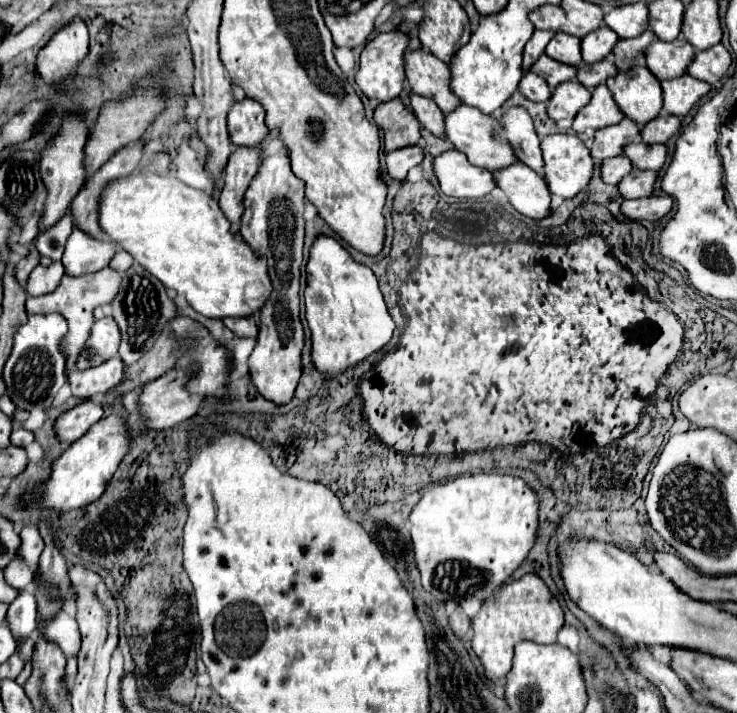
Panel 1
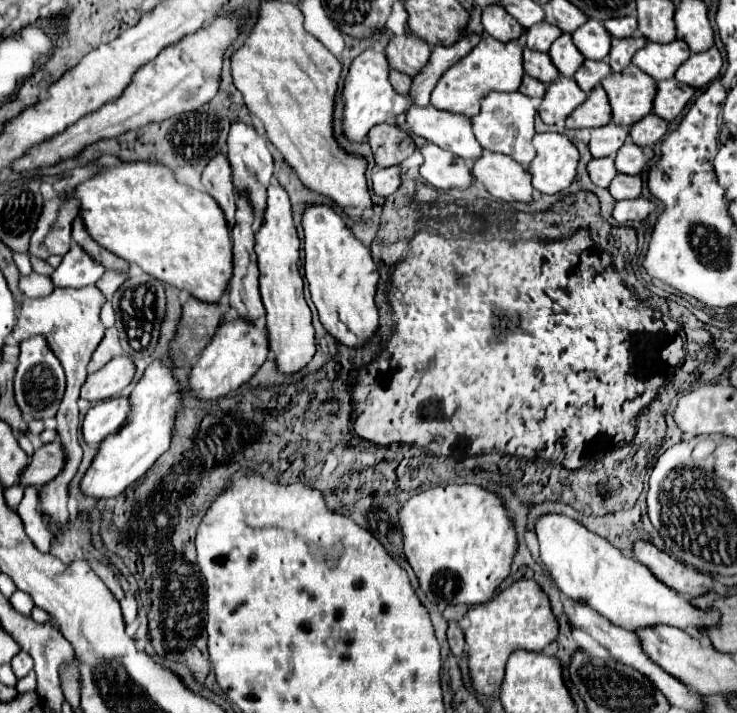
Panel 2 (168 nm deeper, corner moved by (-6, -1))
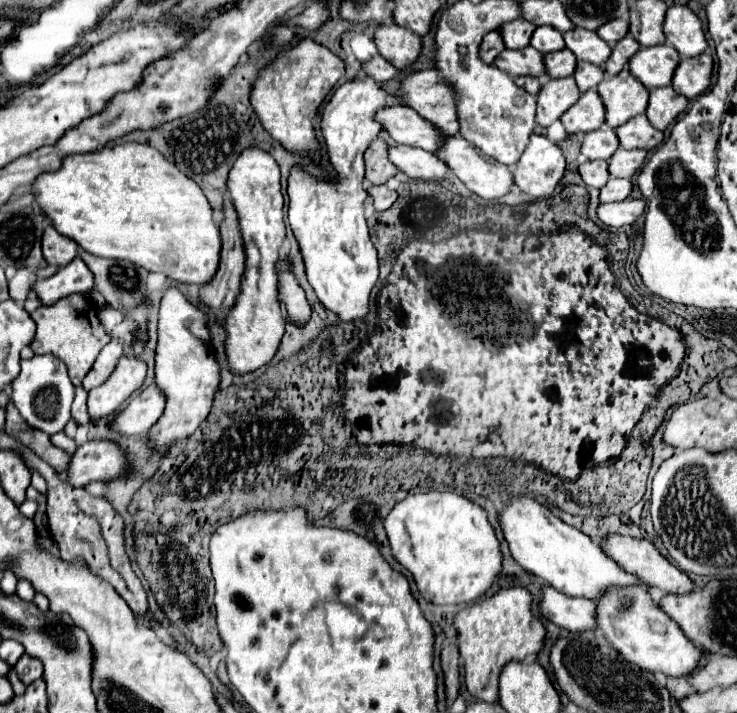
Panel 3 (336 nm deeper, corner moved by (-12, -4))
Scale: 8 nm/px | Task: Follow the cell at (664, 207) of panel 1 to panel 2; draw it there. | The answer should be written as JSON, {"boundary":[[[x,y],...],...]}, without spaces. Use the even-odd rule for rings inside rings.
{"boundary":[[[638,197],[638,199],[630,199],[630,201],[618,201],[612,209],[612,217],[620,225],[626,221],[644,221],[654,209],[656,209],[656,205],[652,201]]]}

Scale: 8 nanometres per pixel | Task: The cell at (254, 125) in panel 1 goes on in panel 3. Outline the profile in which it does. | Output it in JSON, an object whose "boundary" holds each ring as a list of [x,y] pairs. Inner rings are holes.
{"boundary":[[[246,148],[236,158],[226,186],[240,218],[246,252],[246,274],[242,280],[242,292],[226,318],[228,338],[224,348],[230,372],[242,376],[266,366],[274,358],[284,334],[284,316],[278,302],[274,268],[280,260],[280,248],[284,242],[284,198],[280,190],[280,168],[276,160],[262,148]]]}

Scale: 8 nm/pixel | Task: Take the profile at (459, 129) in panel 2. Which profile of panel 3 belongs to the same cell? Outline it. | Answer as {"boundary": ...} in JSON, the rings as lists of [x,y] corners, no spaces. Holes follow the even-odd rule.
{"boundary":[[[388,106],[376,112],[376,120],[390,132],[398,144],[416,146],[428,152],[440,148],[440,140],[446,140],[444,132],[436,132],[428,120],[408,106]]]}

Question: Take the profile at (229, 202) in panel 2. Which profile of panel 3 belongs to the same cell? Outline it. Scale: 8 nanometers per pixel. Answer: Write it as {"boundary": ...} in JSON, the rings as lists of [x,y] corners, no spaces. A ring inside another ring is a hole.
{"boundary":[[[226,196],[224,198],[224,218],[220,224],[220,236],[222,236],[222,258],[220,258],[220,266],[218,272],[214,276],[212,282],[200,286],[200,300],[212,310],[212,314],[220,320],[224,316],[224,312],[228,312],[234,304],[236,298],[240,294],[240,284],[242,284],[242,276],[244,276],[244,264],[246,264],[246,256],[244,256],[244,240],[240,240],[240,224],[238,224],[238,216],[234,210],[232,200]]]}

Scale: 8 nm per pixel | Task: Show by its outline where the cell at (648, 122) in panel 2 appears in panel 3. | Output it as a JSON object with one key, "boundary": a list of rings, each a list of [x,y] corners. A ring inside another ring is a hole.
{"boundary":[[[644,114],[634,116],[632,120],[628,120],[626,124],[622,124],[620,128],[616,128],[618,140],[622,148],[644,148],[644,150],[652,150],[656,148],[662,140],[664,134],[656,128],[652,128],[652,124],[648,124],[648,118]]]}

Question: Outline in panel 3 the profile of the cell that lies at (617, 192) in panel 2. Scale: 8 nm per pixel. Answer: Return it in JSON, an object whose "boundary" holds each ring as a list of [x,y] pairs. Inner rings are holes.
{"boundary":[[[610,178],[608,184],[600,190],[600,202],[622,202],[630,198],[632,182],[622,178]]]}

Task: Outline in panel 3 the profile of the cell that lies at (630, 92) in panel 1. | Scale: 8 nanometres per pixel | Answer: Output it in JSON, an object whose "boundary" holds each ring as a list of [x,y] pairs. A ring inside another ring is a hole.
{"boundary":[[[628,68],[618,76],[608,76],[598,84],[598,94],[606,106],[606,124],[618,128],[628,122],[632,116],[642,114],[648,104],[648,88],[640,84]]]}

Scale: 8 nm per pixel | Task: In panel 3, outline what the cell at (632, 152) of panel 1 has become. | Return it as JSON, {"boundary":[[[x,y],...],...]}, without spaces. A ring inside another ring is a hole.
{"boundary":[[[620,148],[608,162],[608,170],[616,178],[632,178],[632,174],[644,164],[646,150],[624,150]]]}

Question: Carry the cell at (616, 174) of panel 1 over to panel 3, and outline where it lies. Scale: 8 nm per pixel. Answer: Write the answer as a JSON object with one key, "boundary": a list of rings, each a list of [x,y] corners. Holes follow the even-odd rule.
{"boundary":[[[588,160],[588,162],[580,164],[580,174],[588,186],[602,188],[610,178],[608,176],[608,162],[606,160],[592,160],[592,162]]]}

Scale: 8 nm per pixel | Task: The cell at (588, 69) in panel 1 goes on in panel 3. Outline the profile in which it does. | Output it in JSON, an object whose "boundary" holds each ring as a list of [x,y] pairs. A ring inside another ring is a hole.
{"boundary":[[[578,62],[576,72],[574,72],[574,80],[576,80],[580,92],[588,92],[590,88],[598,86],[600,80],[604,80],[604,68],[590,64],[590,62]]]}

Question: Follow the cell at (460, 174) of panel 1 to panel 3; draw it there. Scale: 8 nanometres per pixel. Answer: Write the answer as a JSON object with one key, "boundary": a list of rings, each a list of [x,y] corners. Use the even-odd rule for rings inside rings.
{"boundary":[[[392,146],[388,148],[388,158],[410,178],[440,182],[448,174],[448,164],[444,164],[436,154],[424,152],[422,148]]]}

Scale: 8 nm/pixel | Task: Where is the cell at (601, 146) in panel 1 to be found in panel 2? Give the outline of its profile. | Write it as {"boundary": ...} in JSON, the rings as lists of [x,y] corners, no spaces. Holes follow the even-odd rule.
{"boundary":[[[608,123],[604,127],[598,129],[590,129],[590,143],[588,149],[592,153],[592,157],[606,157],[606,155],[614,155],[628,139],[628,131],[618,129],[618,125]]]}

